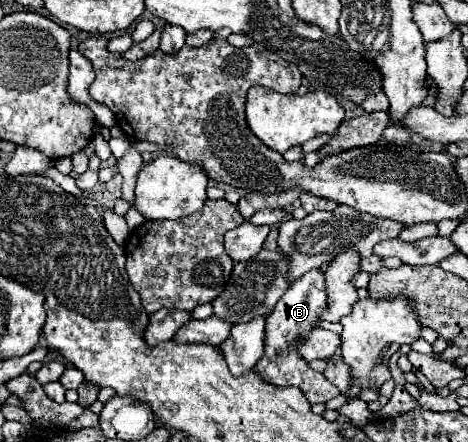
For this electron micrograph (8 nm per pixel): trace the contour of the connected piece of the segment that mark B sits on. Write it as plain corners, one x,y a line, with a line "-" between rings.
313,269
307,275
295,279
275,305
275,311
267,317
267,327
265,327
265,355
259,359
255,365
255,371
261,373
261,377
267,383
285,387
285,385
295,385
299,387
309,403
327,403
329,399
337,397
339,389
333,383
327,383
325,375
315,373
309,363
299,355
297,351
297,341
301,335
311,333
315,327
321,323
321,313
327,311
327,287
325,287
325,273
321,269

